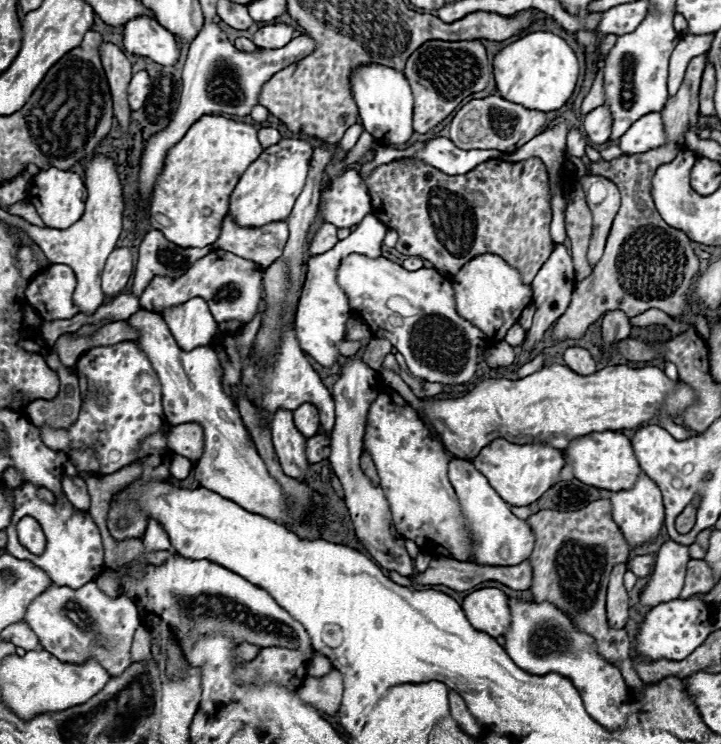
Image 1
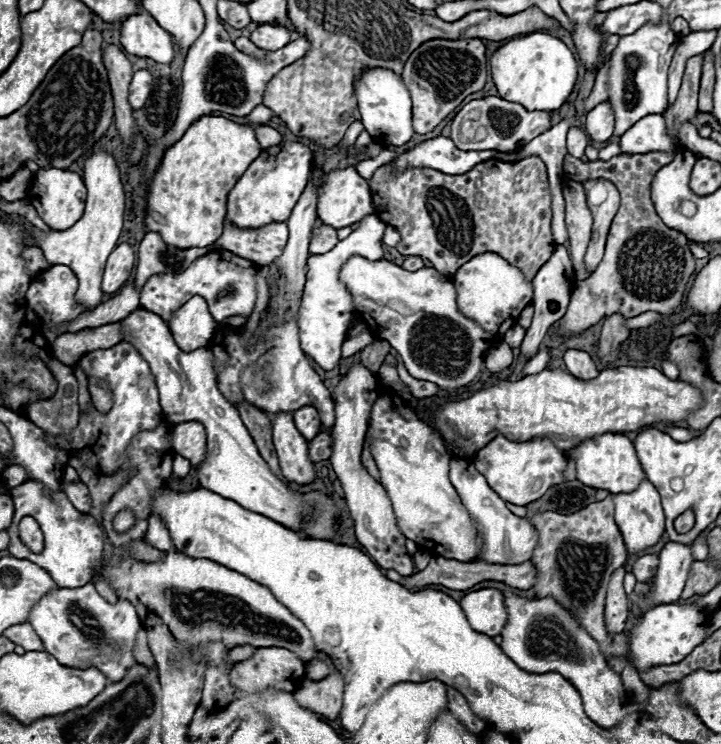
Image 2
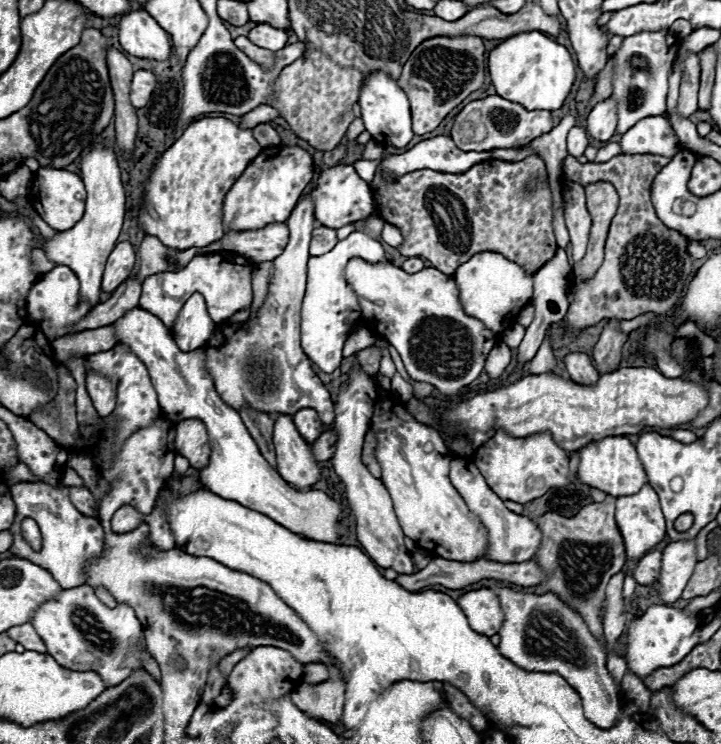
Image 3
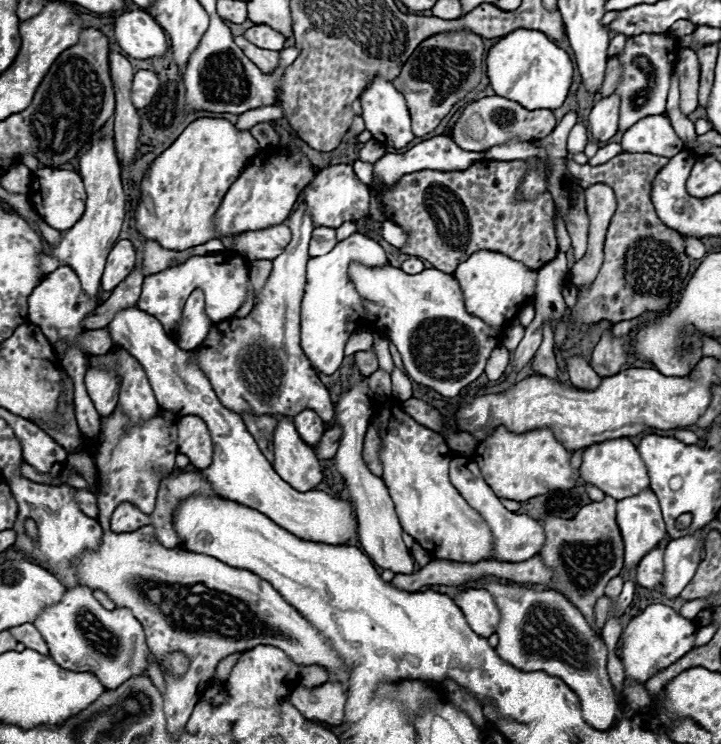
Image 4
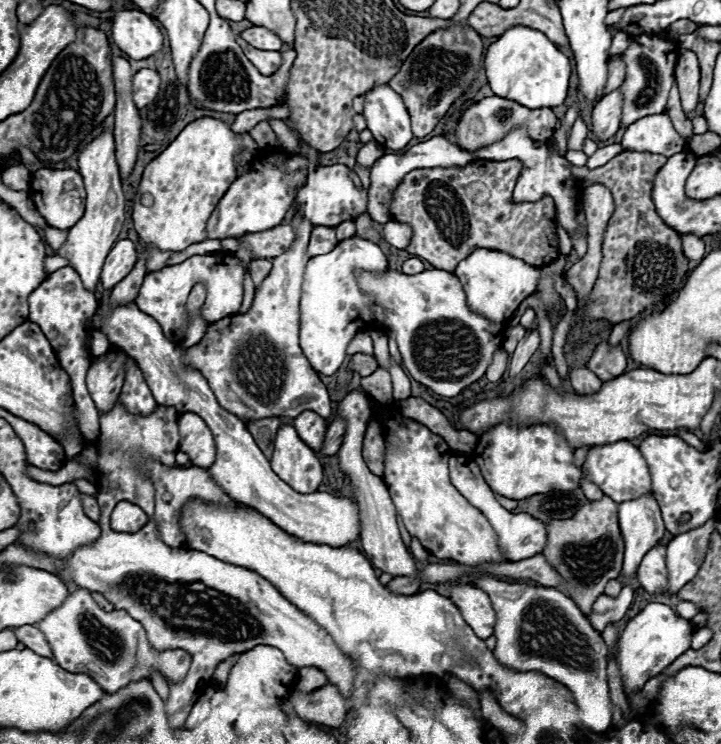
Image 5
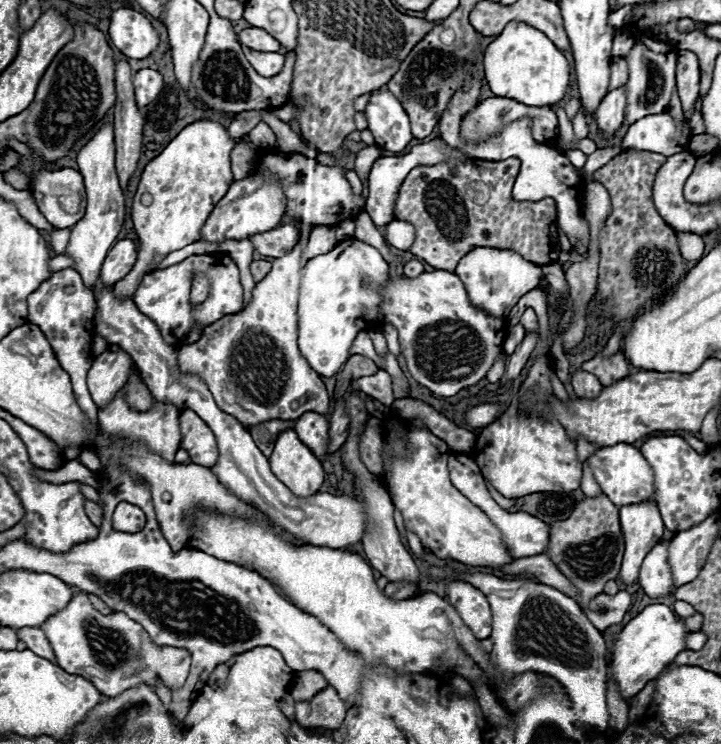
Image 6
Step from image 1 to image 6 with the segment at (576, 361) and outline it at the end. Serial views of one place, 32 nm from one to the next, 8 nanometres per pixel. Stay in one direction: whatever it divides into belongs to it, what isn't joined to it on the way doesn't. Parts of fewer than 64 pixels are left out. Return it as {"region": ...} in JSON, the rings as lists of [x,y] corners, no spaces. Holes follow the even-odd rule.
{"region":[[[574,370],[572,372],[572,388],[574,388],[578,398],[592,398],[592,396],[600,394],[602,384],[600,384],[600,380],[592,372]]]}

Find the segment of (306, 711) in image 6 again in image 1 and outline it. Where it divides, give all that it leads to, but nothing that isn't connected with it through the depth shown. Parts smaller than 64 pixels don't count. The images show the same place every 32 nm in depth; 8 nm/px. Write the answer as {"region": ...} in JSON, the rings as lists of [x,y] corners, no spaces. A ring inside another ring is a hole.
{"region":[[[332,668],[326,676],[308,676],[298,688],[298,692],[304,702],[312,704],[320,712],[334,716],[342,700],[342,674],[336,668]]]}

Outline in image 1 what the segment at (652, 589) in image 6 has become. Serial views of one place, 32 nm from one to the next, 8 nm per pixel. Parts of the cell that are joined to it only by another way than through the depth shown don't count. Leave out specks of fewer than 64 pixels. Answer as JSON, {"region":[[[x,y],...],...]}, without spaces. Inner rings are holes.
{"region":[[[632,556],[628,562],[628,568],[636,574],[636,576],[648,576],[654,568],[654,558],[652,556]]]}

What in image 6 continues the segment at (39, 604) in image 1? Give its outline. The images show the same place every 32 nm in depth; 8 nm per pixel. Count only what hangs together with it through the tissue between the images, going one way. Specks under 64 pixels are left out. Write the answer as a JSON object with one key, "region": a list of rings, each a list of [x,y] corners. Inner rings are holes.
{"region":[[[78,590],[70,602],[56,614],[48,616],[40,628],[50,640],[58,666],[62,666],[66,672],[92,680],[92,684],[96,684],[104,696],[118,696],[136,684],[148,684],[154,688],[156,678],[160,678],[168,688],[180,688],[190,670],[190,656],[186,650],[158,648],[150,642],[144,628],[124,612],[98,612],[90,602],[90,594],[84,590]],[[146,644],[148,656],[142,654],[142,646]]]}

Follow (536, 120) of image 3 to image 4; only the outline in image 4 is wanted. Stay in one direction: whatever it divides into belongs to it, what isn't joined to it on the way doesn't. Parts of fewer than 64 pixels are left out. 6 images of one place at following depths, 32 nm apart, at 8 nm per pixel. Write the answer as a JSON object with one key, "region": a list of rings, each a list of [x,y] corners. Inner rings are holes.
{"region":[[[488,96],[476,102],[470,102],[462,114],[458,116],[454,128],[452,128],[452,138],[454,142],[470,152],[482,152],[492,146],[506,144],[514,138],[520,140],[538,140],[548,136],[556,126],[556,120],[552,116],[552,110],[526,110],[520,104],[506,100],[502,96]]]}

